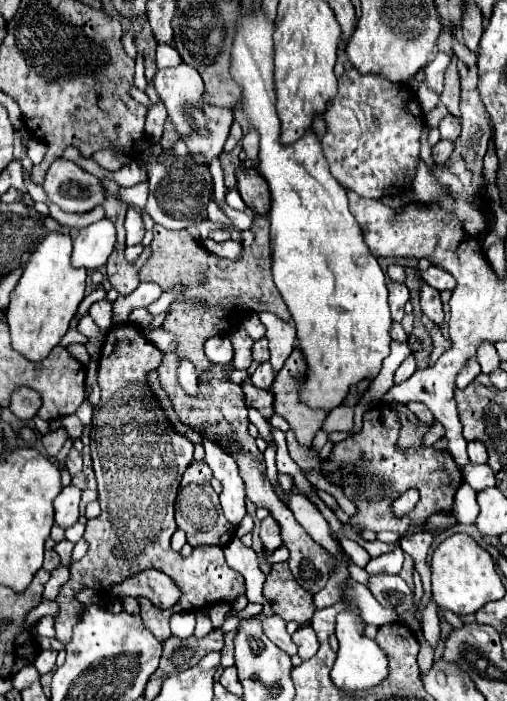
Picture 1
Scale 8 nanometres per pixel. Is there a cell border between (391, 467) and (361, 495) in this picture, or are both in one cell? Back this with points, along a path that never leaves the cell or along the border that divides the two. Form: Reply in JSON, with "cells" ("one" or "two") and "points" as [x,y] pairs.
{"cells":"one","points":[[378,480]]}

